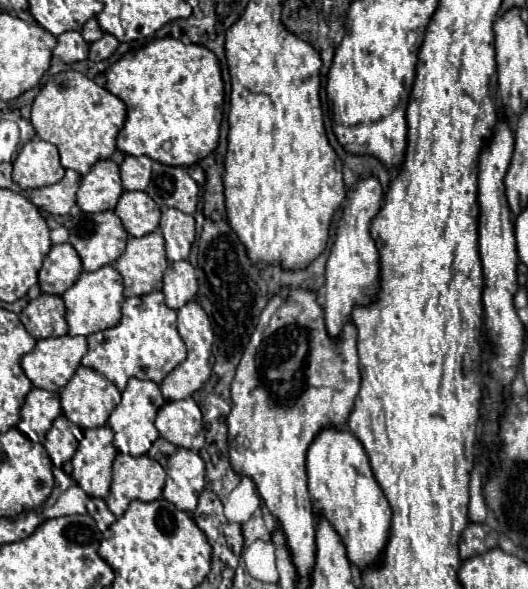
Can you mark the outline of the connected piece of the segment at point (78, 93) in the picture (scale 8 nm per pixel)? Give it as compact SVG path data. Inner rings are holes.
M76 70L60 72L48 80L32 104L32 126L36 134L60 150L64 168L72 168L78 174L86 174L98 160L114 154L116 136L124 120L126 104Z

